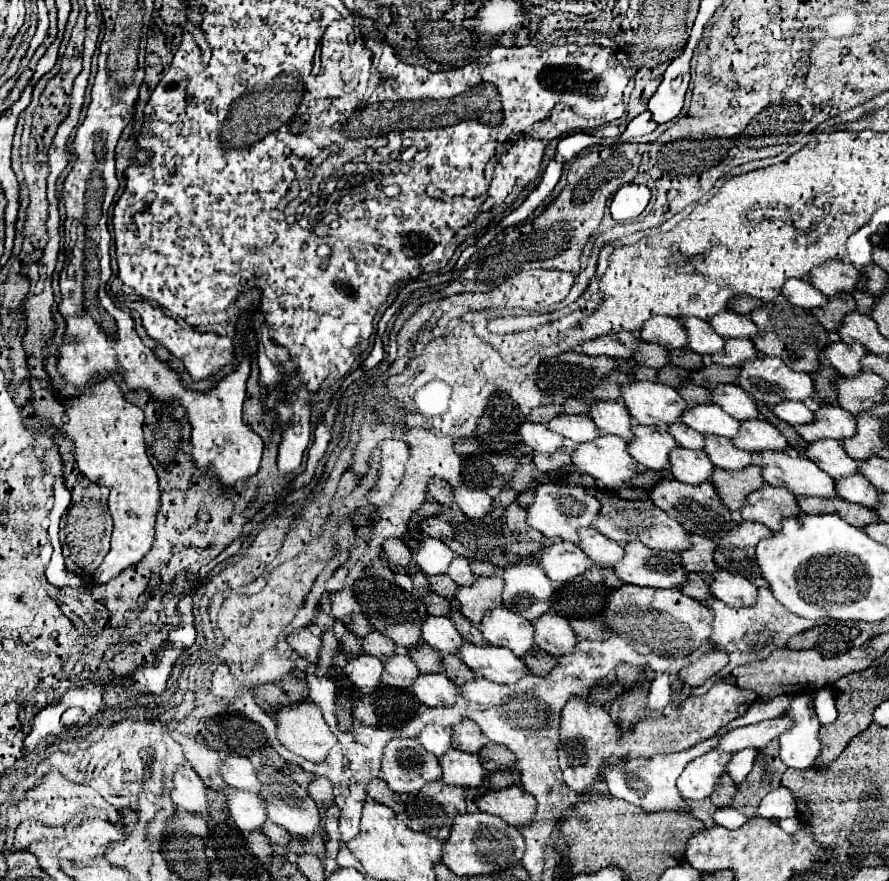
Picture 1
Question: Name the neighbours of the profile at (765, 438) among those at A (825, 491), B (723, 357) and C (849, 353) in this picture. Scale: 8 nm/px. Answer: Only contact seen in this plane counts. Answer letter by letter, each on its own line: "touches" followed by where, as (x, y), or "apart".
A: touches (771, 449)
B: apart
C: apart

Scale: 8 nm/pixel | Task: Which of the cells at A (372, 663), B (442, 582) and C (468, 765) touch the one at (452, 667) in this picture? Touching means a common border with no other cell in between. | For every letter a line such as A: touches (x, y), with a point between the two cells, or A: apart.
A: apart
B: apart
C: apart

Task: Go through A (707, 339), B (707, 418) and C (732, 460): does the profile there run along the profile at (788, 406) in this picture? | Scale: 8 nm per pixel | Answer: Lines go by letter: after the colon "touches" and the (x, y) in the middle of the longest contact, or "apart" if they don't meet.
A: apart
B: apart
C: apart

